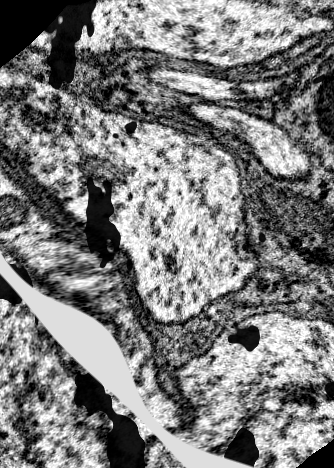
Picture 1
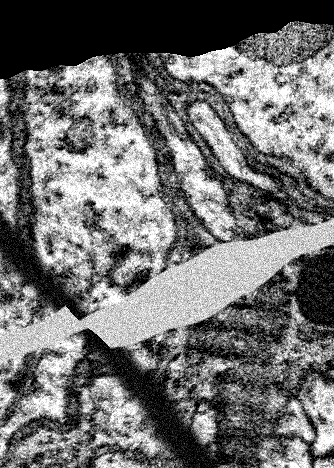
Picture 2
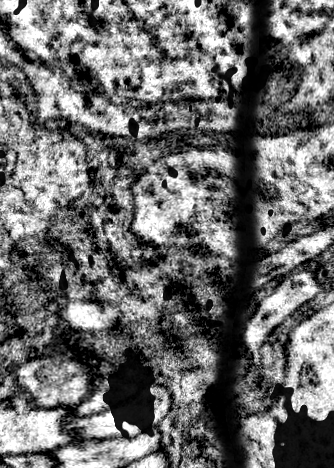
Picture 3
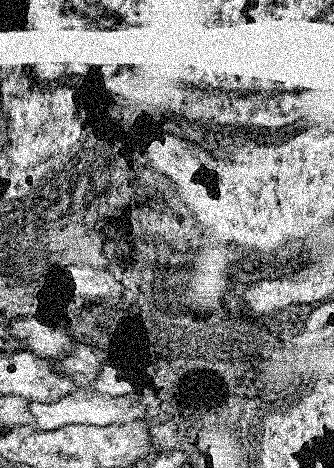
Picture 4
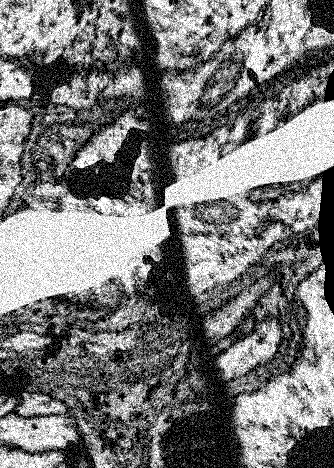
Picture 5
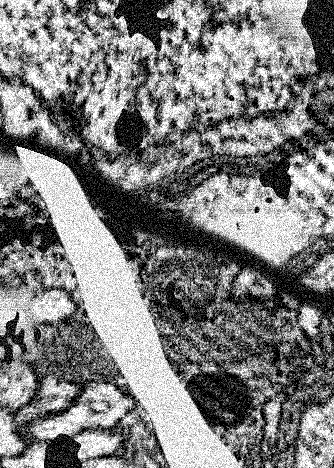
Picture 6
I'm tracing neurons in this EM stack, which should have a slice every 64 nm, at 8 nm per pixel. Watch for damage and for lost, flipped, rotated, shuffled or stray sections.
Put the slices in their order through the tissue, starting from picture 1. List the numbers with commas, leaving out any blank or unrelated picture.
1, 5, 2, 3, 6, 4

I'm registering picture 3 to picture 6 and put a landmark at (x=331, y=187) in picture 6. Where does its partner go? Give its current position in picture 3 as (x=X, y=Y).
(x=292, y=178)

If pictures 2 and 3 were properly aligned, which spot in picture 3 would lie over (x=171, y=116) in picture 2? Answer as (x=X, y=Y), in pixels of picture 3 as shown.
(x=285, y=265)

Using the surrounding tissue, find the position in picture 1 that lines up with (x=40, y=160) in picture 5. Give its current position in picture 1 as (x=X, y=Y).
(x=207, y=330)

